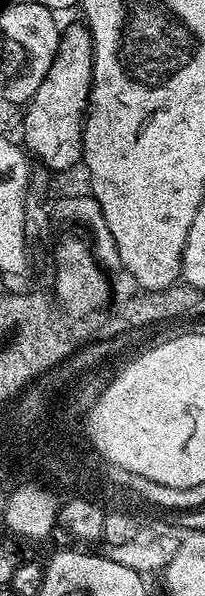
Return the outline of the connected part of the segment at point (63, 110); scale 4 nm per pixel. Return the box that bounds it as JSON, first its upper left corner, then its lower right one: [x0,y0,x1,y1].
[22,21,94,171]

